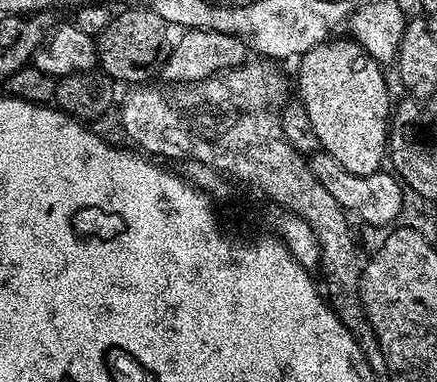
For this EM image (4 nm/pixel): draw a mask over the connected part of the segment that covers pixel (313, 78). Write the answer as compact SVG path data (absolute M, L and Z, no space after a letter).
M330 38L323 44L317 44L312 50L305 53L300 57L299 63L301 64L297 68L297 84L295 80L295 88L301 91L299 96L299 102L307 110L307 118L311 118L311 126L315 126L315 134L317 135L317 143L324 151L330 152L342 166L345 167L346 172L351 174L359 174L360 176L366 176L372 172L382 171L383 164L381 159L386 159L387 156L387 141L391 131L391 123L389 124L389 107L391 107L391 101L387 94L387 89L384 85L384 74L382 65L377 61L371 59L370 56L364 52L352 38L344 38L345 40L337 40L338 38Z

